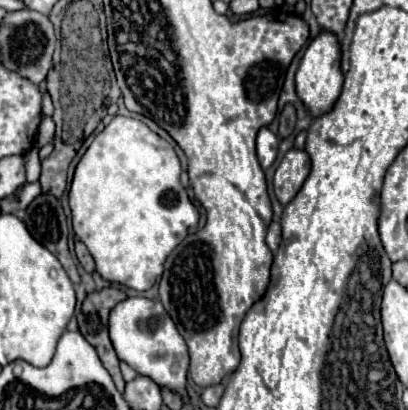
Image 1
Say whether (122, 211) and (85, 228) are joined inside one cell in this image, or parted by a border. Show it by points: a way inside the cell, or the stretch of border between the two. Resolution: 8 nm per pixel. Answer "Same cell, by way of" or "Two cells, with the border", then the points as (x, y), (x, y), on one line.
Same cell, by way of (101, 209)

